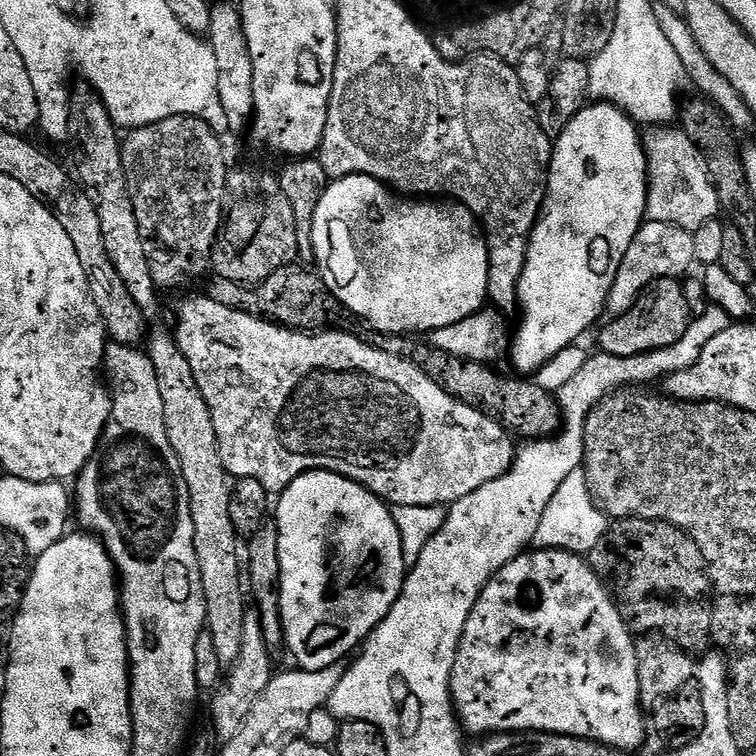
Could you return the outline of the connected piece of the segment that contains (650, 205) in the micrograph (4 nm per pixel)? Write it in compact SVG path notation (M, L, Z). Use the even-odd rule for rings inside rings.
M652 126L643 133L642 139L648 159L645 217L654 222L666 222L670 226L685 228L690 233L706 222L717 219L721 210L714 182L698 146L690 142L687 134L676 126Z

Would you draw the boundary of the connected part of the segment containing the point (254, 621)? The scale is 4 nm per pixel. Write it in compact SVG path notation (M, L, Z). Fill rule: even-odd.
M249 610L242 622L242 650L238 650L238 658L227 669L222 683L212 696L216 696L212 700L212 728L221 745L230 742L230 738L236 737L238 730L242 730L242 722L246 722L254 702L258 702L258 698L262 698L262 690L270 686L274 675L272 656L266 646L266 638L262 638L260 613Z

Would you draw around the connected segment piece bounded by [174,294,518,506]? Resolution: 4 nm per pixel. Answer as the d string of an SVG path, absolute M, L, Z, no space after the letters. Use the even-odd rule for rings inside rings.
M207 294L192 296L177 306L174 331L180 352L186 354L190 370L194 370L198 390L202 390L202 398L206 398L206 406L210 406L210 414L214 418L214 434L218 434L218 450L222 454L222 462L229 477L242 480L254 478L262 482L262 486L266 486L269 494L286 491L290 482L294 482L294 478L304 472L337 472L340 476L357 480L389 506L451 506L466 498L466 494L474 494L478 486L486 486L486 482L502 478L502 474L510 470L513 460L516 459L517 445L512 445L513 437L499 422L446 394L442 386L430 382L430 378L426 378L426 374L422 374L422 370L418 370L418 366L410 361L394 354L386 354L350 332L298 332L294 328L285 328L283 324L273 324L263 316L254 316L251 312L218 306L218 302L214 302Z

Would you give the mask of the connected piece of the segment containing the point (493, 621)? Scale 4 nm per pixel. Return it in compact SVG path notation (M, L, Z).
M545 548L543 550L528 550L523 554L515 556L512 561L502 570L498 570L492 576L492 581L482 590L482 594L478 598L478 602L474 606L474 610L470 614L470 618L466 622L466 626L462 630L462 638L460 645L456 651L454 658L454 670L452 671L452 702L454 711L458 717L459 723L462 725L465 733L471 734L487 734L489 732L529 732L530 730L546 730L547 732L557 732L558 734L574 734L581 736L587 740L596 740L599 744L605 744L611 748L621 748L626 754L632 754L635 748L640 748L644 744L644 724L646 728L646 712L640 706L640 691L638 690L638 658L636 657L636 640L628 623L622 618L620 609L616 607L615 600L612 599L612 593L606 587L603 580L597 576L596 571L592 569L591 564L583 555L574 552L559 552L556 548Z

